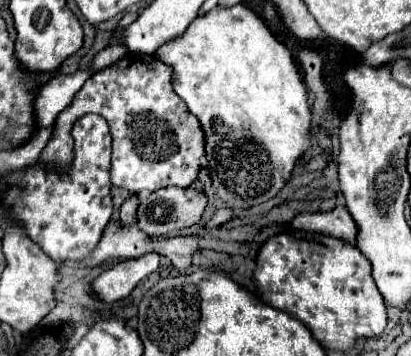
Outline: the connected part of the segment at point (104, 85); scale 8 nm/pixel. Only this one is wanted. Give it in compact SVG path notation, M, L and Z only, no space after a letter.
M127 53L115 65L93 73L75 93L71 105L59 113L51 139L39 155L39 165L61 175L69 173L73 159L71 127L75 119L85 113L101 115L111 127L111 183L115 187L123 187L131 193L151 193L169 185L189 187L197 179L199 159L205 153L203 129L175 93L171 85L171 67L163 65L157 57Z

